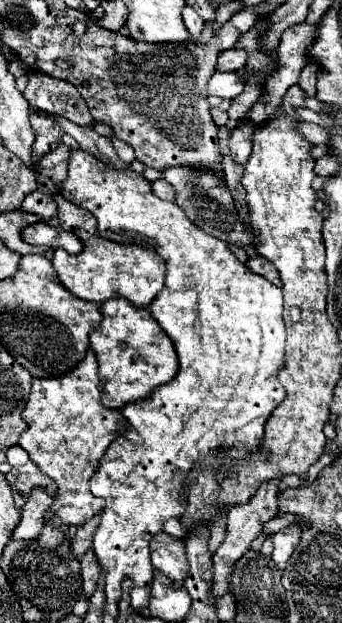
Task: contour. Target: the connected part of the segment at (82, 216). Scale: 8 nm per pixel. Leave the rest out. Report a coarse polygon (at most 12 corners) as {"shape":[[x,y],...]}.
{"shape":[[60,193],[58,221],[62,229],[96,233],[90,211],[74,205]]}

